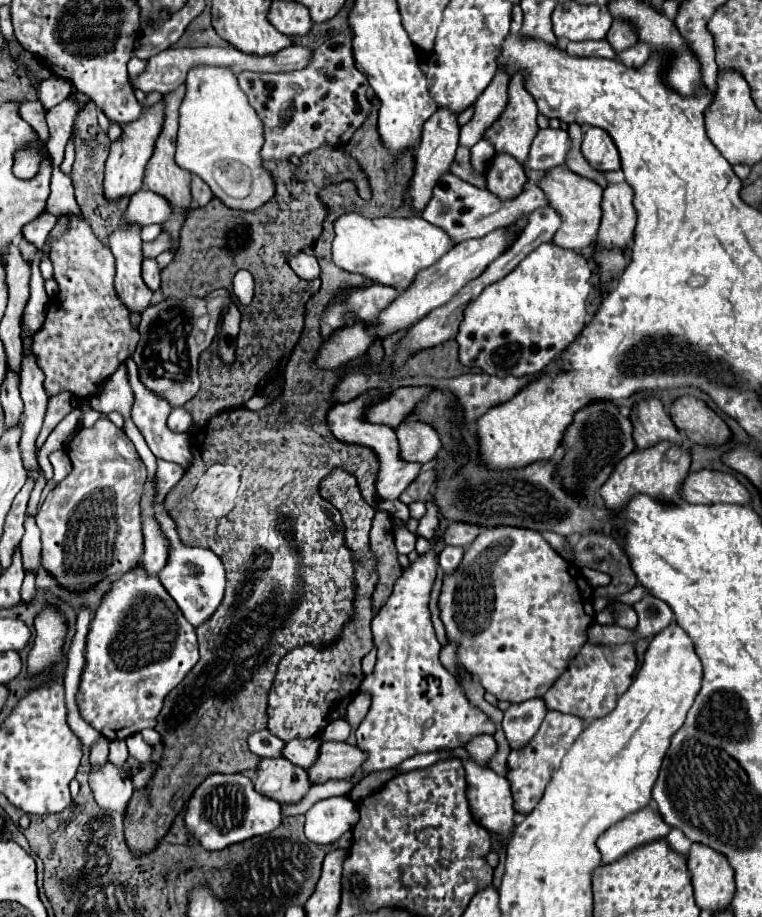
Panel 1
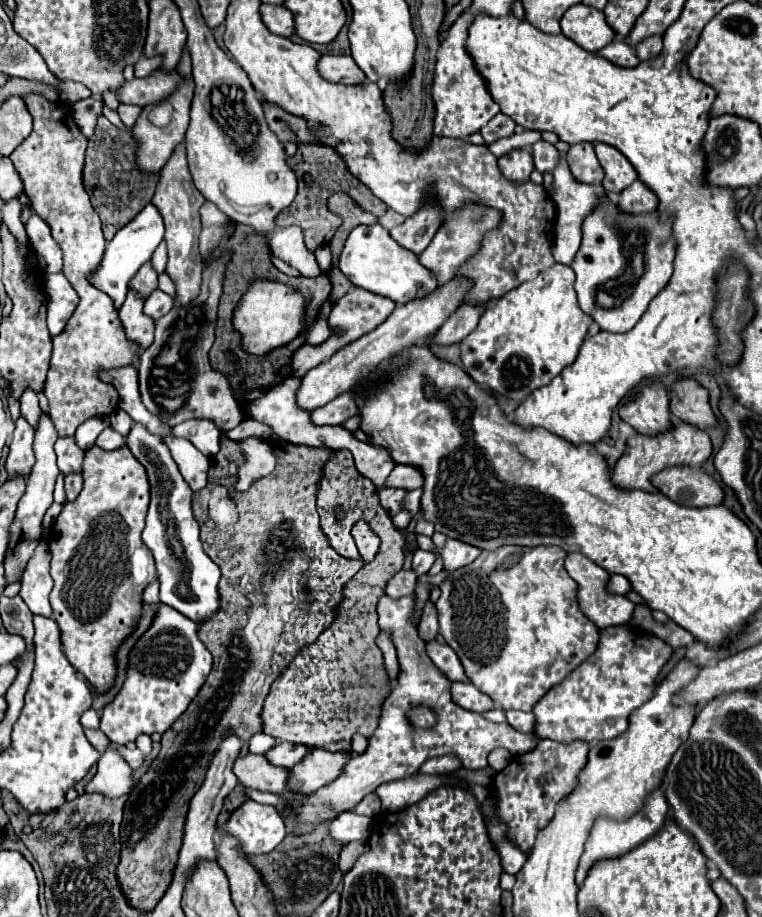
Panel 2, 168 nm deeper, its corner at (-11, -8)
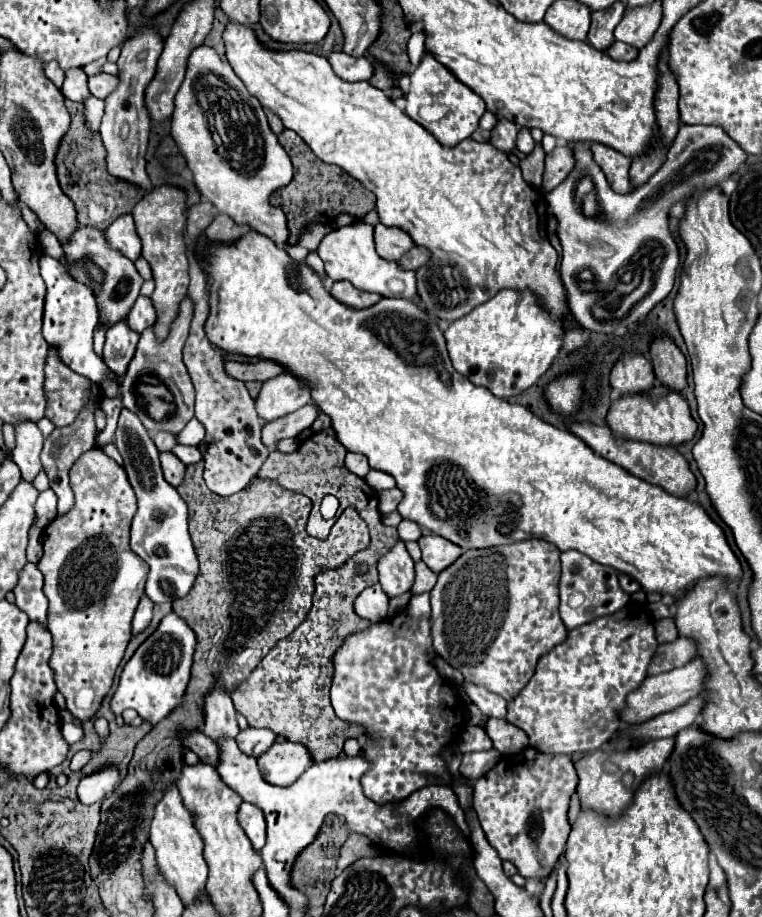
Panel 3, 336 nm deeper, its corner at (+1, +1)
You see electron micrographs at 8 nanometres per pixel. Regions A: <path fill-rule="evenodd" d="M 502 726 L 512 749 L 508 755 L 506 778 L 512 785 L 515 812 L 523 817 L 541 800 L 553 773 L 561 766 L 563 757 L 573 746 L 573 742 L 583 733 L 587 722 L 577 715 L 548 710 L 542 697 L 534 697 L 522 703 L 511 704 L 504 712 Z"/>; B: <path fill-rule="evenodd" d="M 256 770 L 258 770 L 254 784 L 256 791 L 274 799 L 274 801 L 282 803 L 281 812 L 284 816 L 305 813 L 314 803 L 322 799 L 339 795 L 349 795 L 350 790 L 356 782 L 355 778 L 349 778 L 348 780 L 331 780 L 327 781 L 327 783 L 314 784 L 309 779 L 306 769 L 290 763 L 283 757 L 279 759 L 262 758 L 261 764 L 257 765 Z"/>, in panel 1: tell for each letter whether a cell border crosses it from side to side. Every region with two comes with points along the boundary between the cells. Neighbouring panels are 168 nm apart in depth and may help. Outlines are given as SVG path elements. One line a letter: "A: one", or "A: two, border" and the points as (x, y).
A: two, border (548, 710), (535, 735), (529, 742), (522, 748), (512, 750)
B: two, border (313, 783), (301, 800), (282, 805)

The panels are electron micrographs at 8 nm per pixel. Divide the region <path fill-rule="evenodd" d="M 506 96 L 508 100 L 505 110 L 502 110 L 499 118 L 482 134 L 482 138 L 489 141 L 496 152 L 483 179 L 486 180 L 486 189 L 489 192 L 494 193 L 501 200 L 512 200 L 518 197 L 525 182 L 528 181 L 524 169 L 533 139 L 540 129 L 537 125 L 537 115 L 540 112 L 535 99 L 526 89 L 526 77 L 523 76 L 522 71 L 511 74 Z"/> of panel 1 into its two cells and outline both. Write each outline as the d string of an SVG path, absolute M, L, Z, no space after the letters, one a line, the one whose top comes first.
M522 71L511 74L506 96L508 96L508 100L506 101L505 110L502 110L499 118L485 130L482 138L493 145L496 153L507 153L509 156L513 156L518 164L525 165L528 161L533 139L540 129L539 125L537 125L537 115L540 112L535 99L526 89L526 77L523 76Z
M496 153L483 177L486 189L501 200L512 200L521 193L527 175L525 165L518 164L513 156L507 153Z

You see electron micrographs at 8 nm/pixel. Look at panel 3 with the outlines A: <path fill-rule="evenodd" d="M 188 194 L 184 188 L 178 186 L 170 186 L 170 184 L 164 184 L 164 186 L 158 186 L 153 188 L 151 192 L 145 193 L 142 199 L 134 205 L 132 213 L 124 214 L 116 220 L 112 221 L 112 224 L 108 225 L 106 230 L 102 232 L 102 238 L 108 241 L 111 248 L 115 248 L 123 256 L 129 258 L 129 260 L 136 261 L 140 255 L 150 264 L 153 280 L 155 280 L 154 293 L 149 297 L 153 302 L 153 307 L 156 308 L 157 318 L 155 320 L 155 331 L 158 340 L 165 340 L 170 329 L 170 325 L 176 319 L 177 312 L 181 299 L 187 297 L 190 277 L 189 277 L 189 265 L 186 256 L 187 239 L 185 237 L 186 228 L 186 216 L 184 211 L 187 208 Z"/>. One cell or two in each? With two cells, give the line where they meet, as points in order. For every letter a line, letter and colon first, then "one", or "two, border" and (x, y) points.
A: two, border (132, 213), (131, 216), (140, 238), (141, 254)

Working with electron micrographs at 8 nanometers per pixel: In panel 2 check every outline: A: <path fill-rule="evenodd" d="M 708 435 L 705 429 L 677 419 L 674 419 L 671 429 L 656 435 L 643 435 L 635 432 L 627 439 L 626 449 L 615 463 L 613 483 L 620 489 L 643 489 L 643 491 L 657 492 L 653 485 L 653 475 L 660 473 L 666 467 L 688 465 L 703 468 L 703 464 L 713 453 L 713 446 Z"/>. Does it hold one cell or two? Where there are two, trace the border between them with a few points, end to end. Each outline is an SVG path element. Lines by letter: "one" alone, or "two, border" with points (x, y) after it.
A: one

